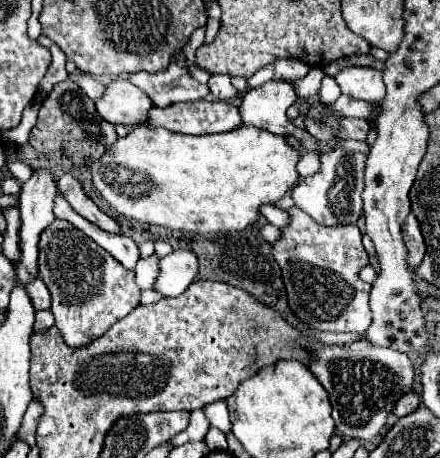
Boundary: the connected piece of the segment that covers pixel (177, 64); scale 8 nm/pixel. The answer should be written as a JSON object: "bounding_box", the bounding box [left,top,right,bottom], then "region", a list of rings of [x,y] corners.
{"bounding_box":[129,49,209,107],"region":[[[177,49],[163,73],[131,73],[129,81],[149,95],[155,107],[169,107],[177,101],[199,101],[209,93],[207,85],[197,83],[189,69],[185,49]]]}

